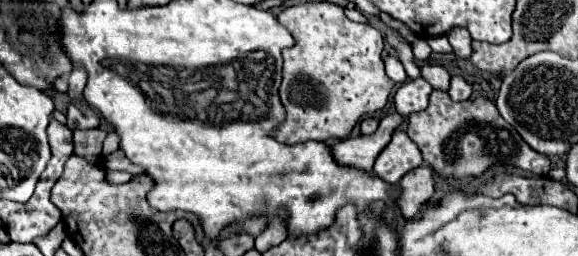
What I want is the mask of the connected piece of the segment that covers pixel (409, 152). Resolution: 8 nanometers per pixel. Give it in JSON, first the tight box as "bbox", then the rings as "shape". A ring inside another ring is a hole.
{"bbox":[373,131,423,185],"shape":[[[395,131],[391,143],[379,153],[373,173],[381,177],[385,183],[397,185],[399,179],[409,173],[411,169],[419,167],[423,163],[419,147],[409,139],[405,131]]]}

